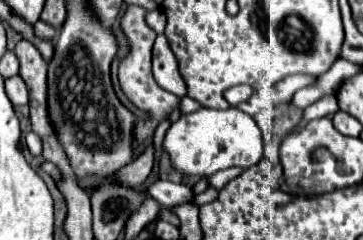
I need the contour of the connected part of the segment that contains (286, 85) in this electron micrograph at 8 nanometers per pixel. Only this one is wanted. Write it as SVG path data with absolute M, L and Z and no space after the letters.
M291 75L291 77L285 77L281 83L277 83L275 91L277 91L277 101L289 101L293 97L293 93L305 85L311 85L315 77L309 77L309 75Z

